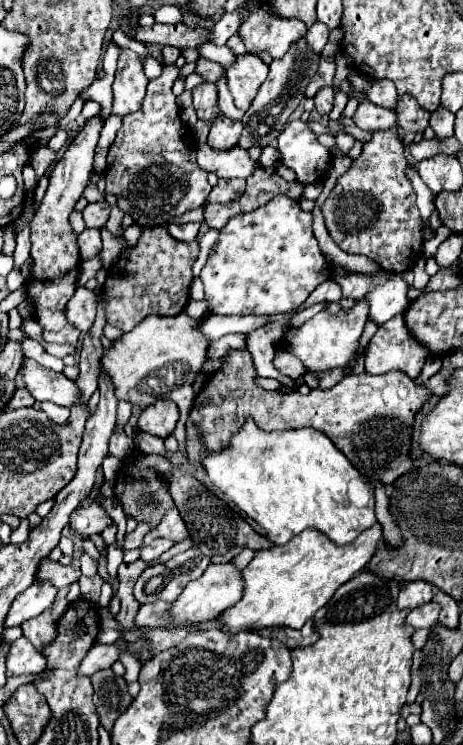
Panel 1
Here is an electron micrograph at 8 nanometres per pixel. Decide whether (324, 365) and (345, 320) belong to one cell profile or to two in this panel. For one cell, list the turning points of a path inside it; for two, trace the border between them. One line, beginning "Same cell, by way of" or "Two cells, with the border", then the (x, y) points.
Same cell, by way of (332, 355)

